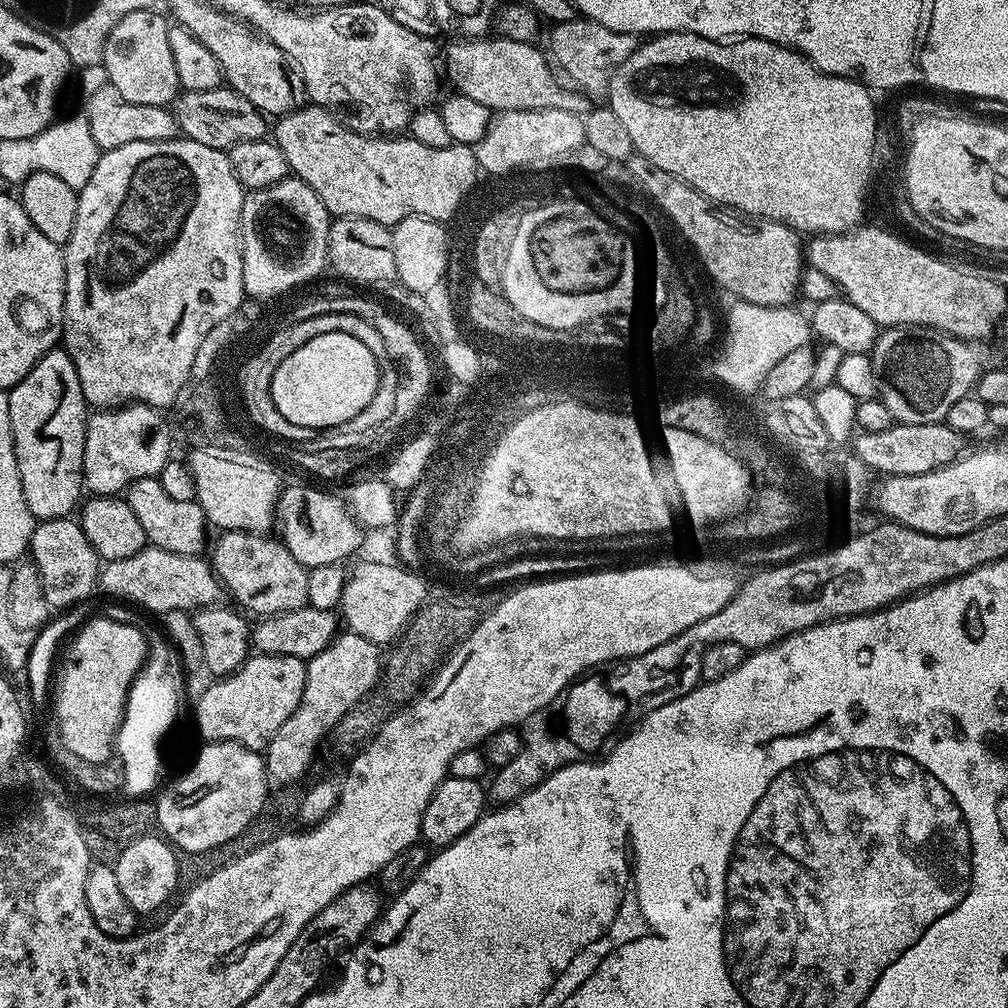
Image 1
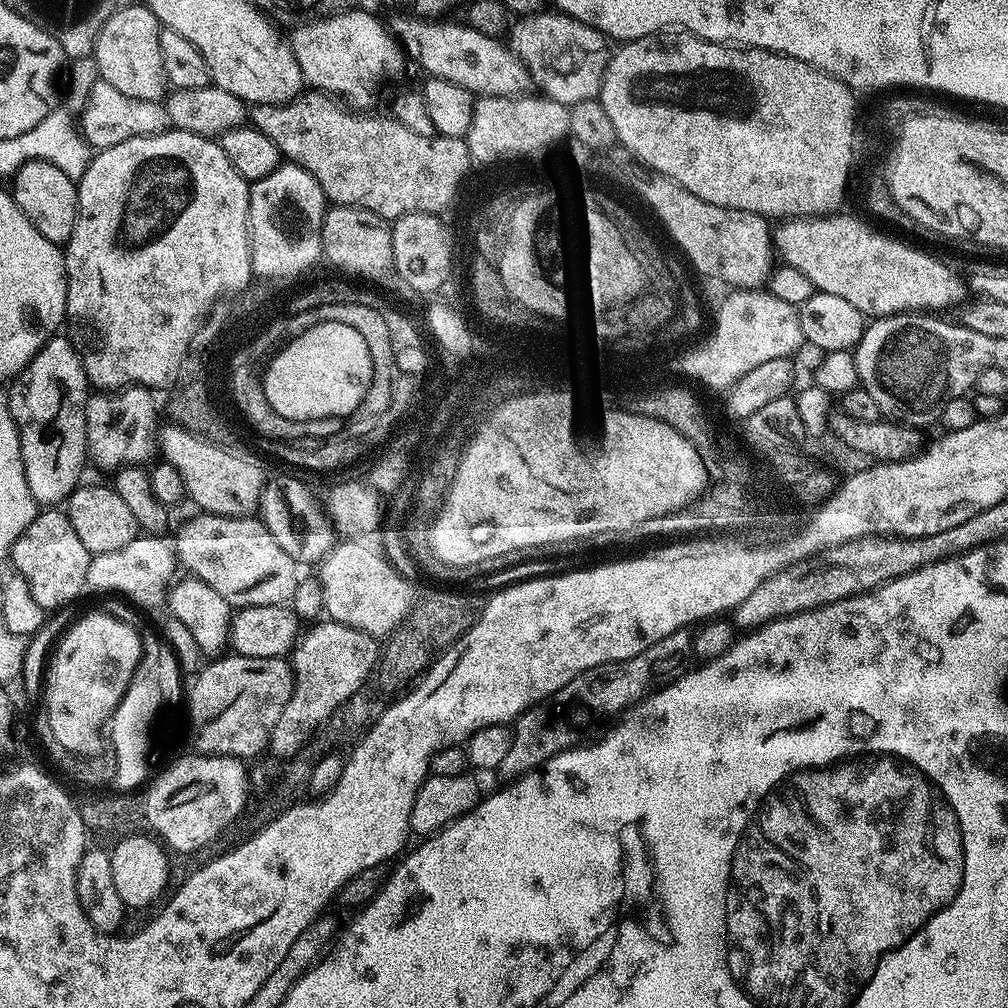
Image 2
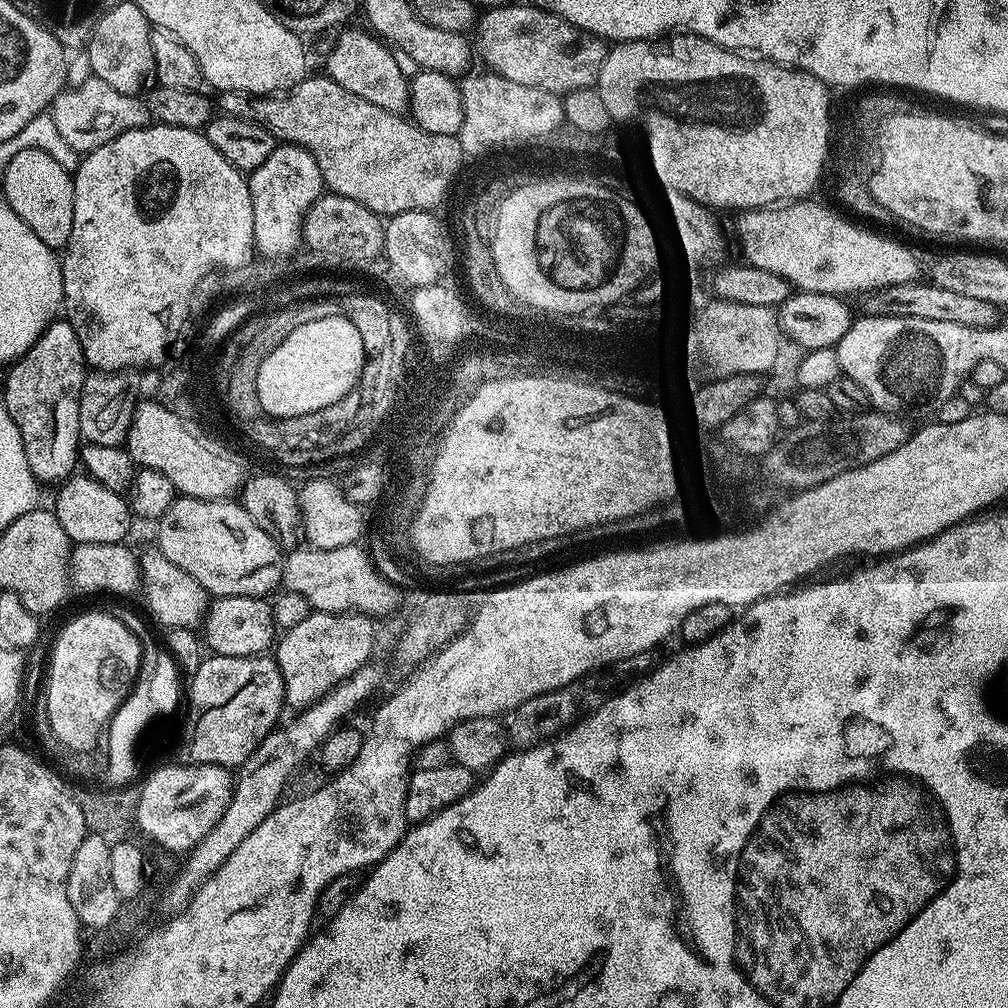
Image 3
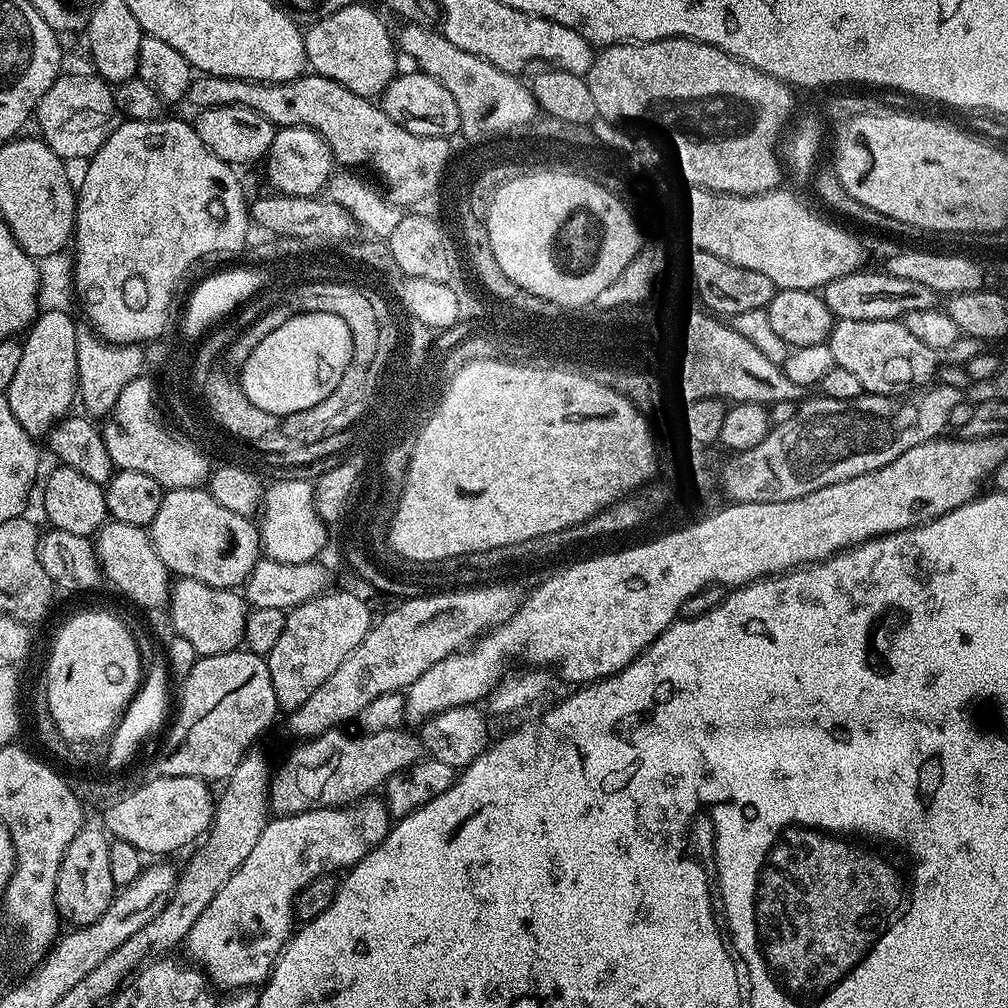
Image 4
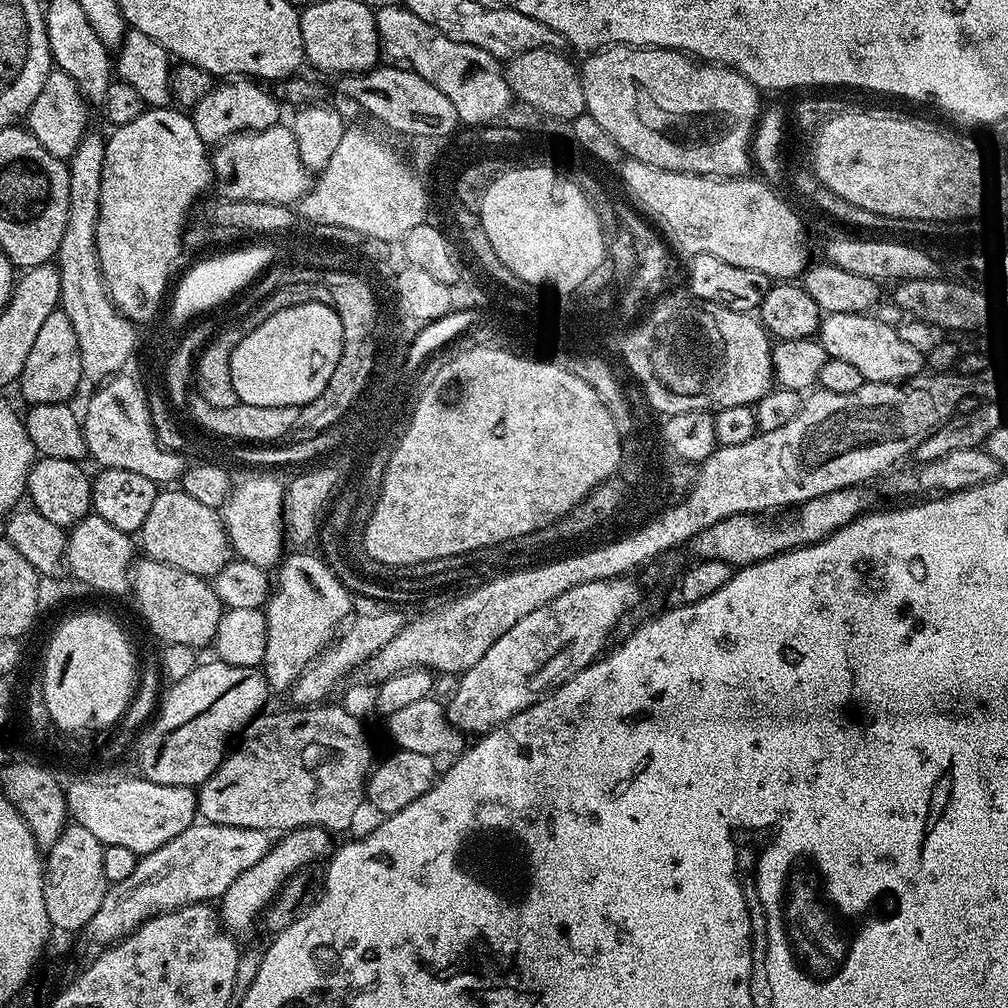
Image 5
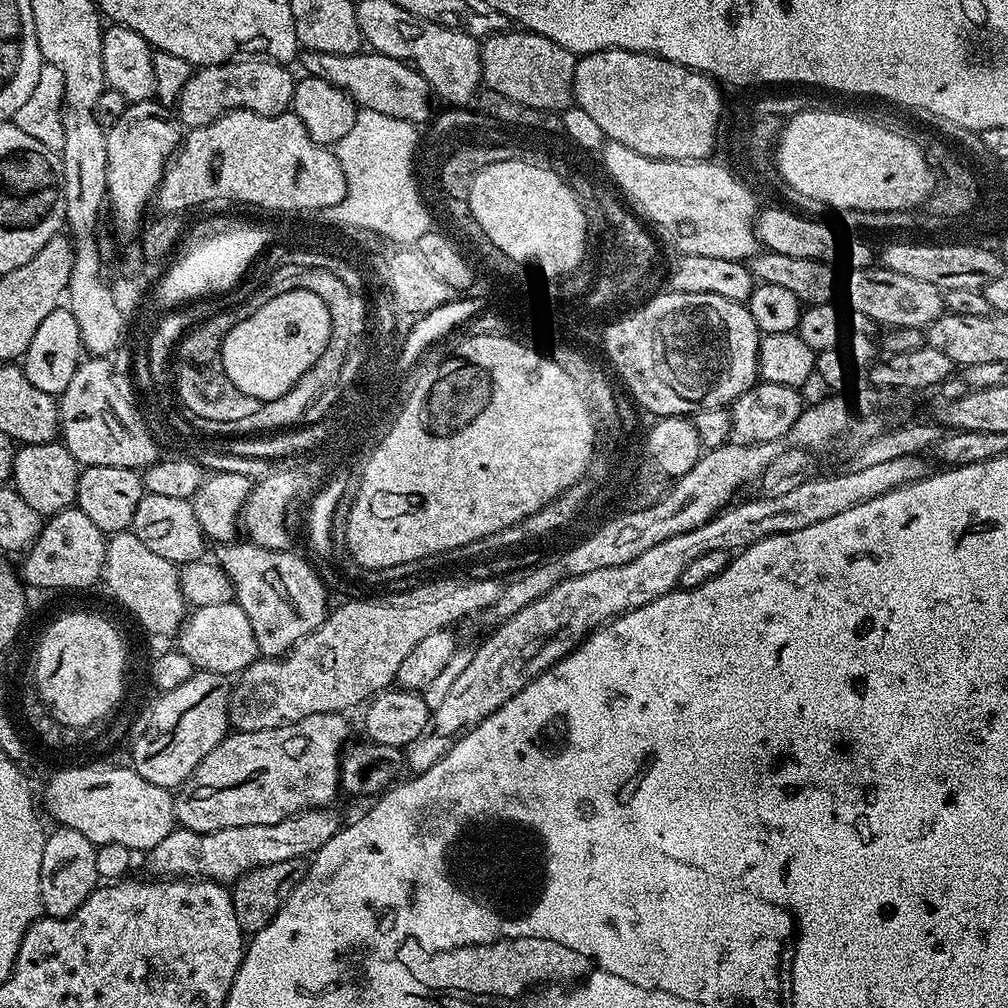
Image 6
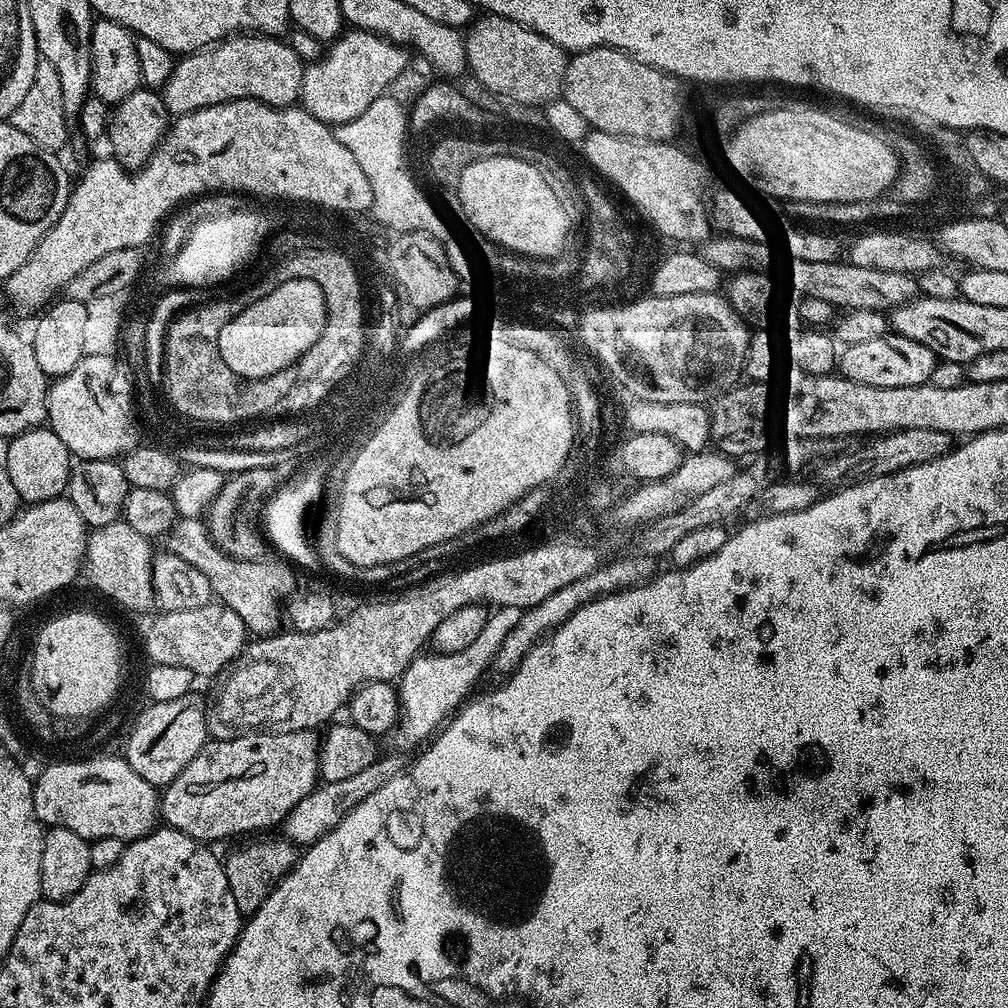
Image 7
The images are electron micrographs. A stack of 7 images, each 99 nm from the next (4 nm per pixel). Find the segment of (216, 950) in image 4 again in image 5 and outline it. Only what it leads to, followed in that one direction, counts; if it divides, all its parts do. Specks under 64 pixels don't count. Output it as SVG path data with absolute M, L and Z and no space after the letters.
M295 828L292 832L283 833L273 843L266 858L262 858L262 862L250 866L250 870L246 870L246 874L234 878L234 886L230 886L230 890L226 890L226 894L220 897L218 915L221 925L236 938L240 938L243 932L250 931L255 924L257 927L257 917L276 897L276 891L280 889L280 885L295 872L315 865L312 864L315 860L322 859L321 861L323 861L333 851L334 843L332 844L331 839L333 840L333 837L326 828Z

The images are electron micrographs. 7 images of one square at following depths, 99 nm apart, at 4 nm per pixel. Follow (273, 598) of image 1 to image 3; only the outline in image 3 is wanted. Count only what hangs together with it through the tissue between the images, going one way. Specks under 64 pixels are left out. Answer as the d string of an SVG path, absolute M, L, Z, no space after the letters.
M177 495L176 501L166 510L166 514L160 521L156 532L155 547L160 549L178 570L186 570L190 578L194 578L206 591L213 597L218 596L259 596L267 597L267 592L275 593L281 585L284 574L284 562L282 559L281 545L277 544L276 539L235 499L227 500L199 500L193 496Z

